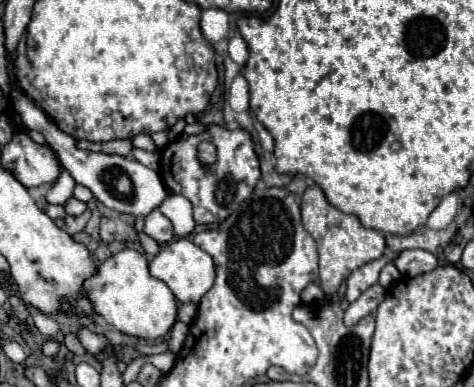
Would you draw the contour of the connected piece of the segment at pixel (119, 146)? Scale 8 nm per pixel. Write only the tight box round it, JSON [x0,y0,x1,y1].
[78,139,132,155]

